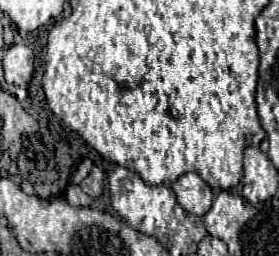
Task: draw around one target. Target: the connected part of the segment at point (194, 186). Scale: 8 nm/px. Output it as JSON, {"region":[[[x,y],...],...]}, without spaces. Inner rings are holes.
{"region":[[[187,172],[177,178],[173,182],[173,192],[177,196],[179,206],[183,206],[183,210],[187,210],[189,214],[203,216],[211,208],[213,192],[195,172]]]}

